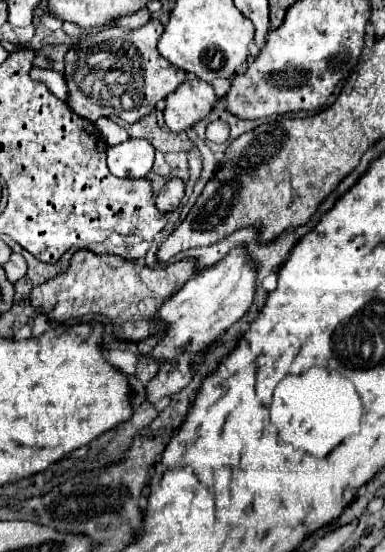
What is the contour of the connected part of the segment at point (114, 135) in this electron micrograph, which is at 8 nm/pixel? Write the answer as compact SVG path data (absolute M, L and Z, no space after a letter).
M100 118L100 120L96 122L96 128L100 130L100 134L102 134L102 138L106 140L108 146L120 144L120 142L124 142L124 140L130 138L128 132L126 132L120 124L116 124L116 122L108 120L108 118Z

